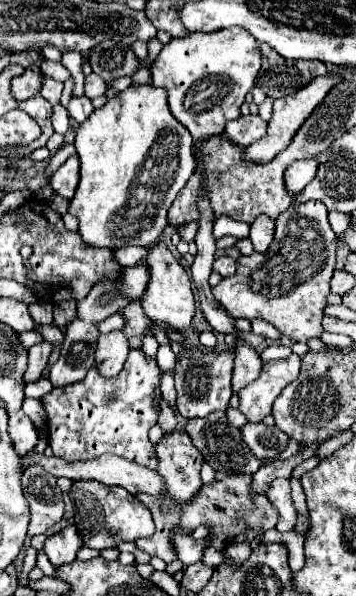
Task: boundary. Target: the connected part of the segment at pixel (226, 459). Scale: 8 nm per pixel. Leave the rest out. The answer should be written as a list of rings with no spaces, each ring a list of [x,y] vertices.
[[[210,413],[208,417],[202,419],[190,419],[186,425],[186,433],[192,439],[192,445],[204,455],[206,463],[222,473],[222,475],[232,475],[232,473],[256,473],[256,469],[260,467],[260,461],[252,455],[252,451],[246,447],[246,443],[242,441],[240,431],[228,423],[226,413]]]

